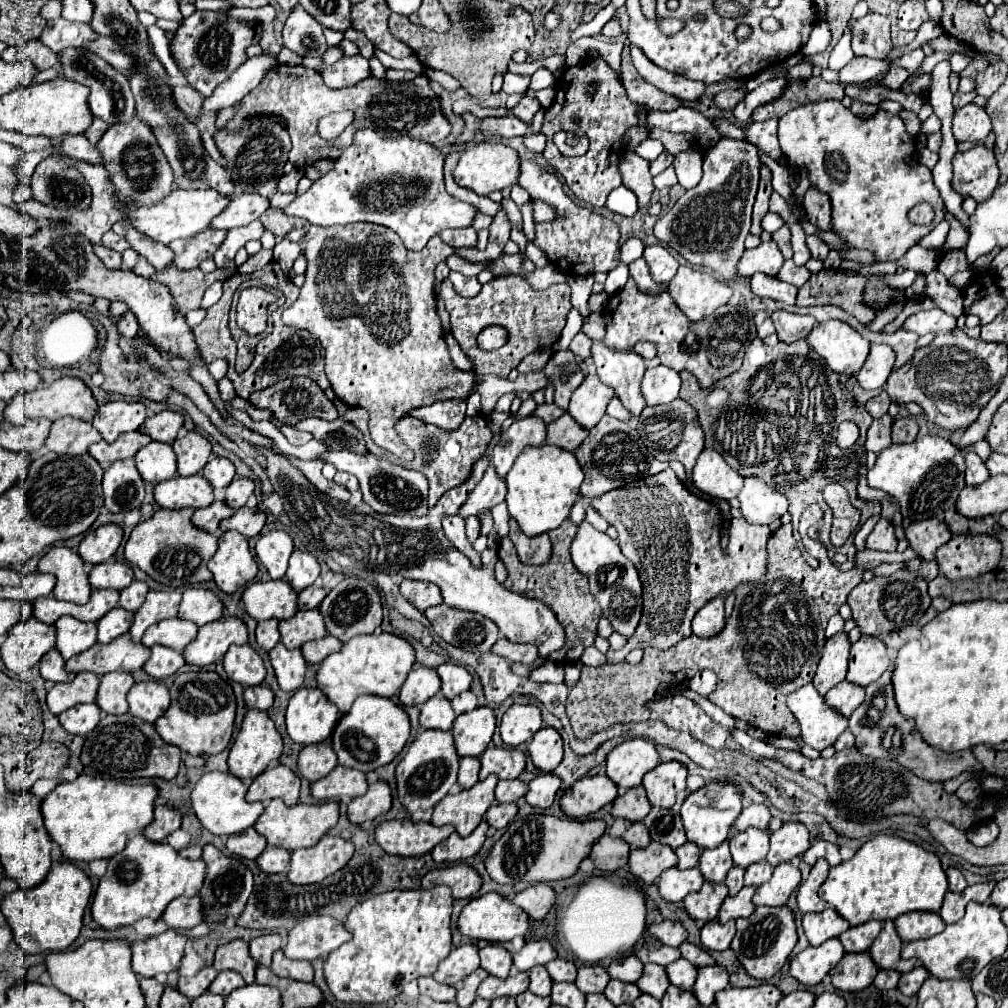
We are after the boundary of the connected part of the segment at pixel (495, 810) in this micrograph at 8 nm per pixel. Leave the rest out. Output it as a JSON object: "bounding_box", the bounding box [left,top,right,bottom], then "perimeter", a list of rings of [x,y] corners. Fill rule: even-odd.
{"bounding_box":[485,804,517,830],"perimeter":[[[493,804],[487,814],[485,814],[485,820],[489,826],[501,830],[505,828],[517,814],[517,806],[515,804]]]}

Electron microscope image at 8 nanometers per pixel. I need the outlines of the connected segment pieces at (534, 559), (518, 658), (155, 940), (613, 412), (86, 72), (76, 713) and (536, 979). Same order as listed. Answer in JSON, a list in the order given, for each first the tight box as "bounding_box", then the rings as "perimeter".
[{"bounding_box":[509,520,551,564],"perimeter":[[[509,520],[509,538],[515,544],[517,556],[525,564],[547,564],[551,556],[551,540],[549,534],[541,534],[535,538],[527,538],[515,520]]]},{"bounding_box":[491,636,537,664],"perimeter":[[[503,636],[497,640],[497,644],[493,644],[491,652],[497,656],[503,656],[511,664],[513,662],[531,664],[533,660],[537,660],[537,648],[533,644],[513,644],[513,642],[505,640]]]},{"bounding_box":[131,930,187,978],"perimeter":[[[167,930],[159,936],[131,942],[133,972],[143,978],[153,978],[159,972],[177,970],[187,938],[177,930]]]},{"bounding_box":[607,398,629,420],"perimeter":[[[611,398],[609,404],[607,404],[607,414],[613,416],[613,418],[619,418],[619,420],[629,420],[629,412],[623,410],[623,404],[619,404],[617,398]]]},{"bounding_box":[59,48,135,124],"perimeter":[[[65,48],[59,52],[59,74],[65,80],[77,80],[79,84],[87,84],[91,88],[89,92],[89,110],[93,116],[99,116],[107,124],[115,122],[129,122],[135,116],[135,100],[129,86],[129,78],[121,72],[117,72],[111,64],[101,60],[95,52],[89,52],[85,48]]]},{"bounding_box":[59,704,101,734],"perimeter":[[[77,704],[59,714],[59,722],[69,734],[87,734],[97,726],[99,714],[101,710],[97,704]]]},{"bounding_box":[529,966,553,996],"perimeter":[[[535,966],[529,970],[529,990],[537,996],[549,996],[551,992],[551,986],[553,986],[553,980],[551,976],[547,974],[545,966]]]}]

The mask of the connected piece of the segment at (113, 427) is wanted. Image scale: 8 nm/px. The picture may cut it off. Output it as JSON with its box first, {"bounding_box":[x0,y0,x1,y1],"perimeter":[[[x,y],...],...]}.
{"bounding_box":[93,402,147,442],"perimeter":[[[107,402],[99,406],[93,426],[103,434],[105,442],[115,442],[121,434],[137,430],[147,418],[147,408],[141,402]]]}

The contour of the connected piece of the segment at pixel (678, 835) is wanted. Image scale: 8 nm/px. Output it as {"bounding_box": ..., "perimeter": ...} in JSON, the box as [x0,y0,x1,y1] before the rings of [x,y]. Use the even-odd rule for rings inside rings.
{"bounding_box":[649,808,687,850],"perimeter":[[[671,808],[669,810],[659,810],[659,814],[657,814],[653,826],[649,828],[649,832],[651,832],[651,838],[655,842],[671,846],[673,850],[687,842],[681,816],[679,816],[679,812],[675,812]]]}

